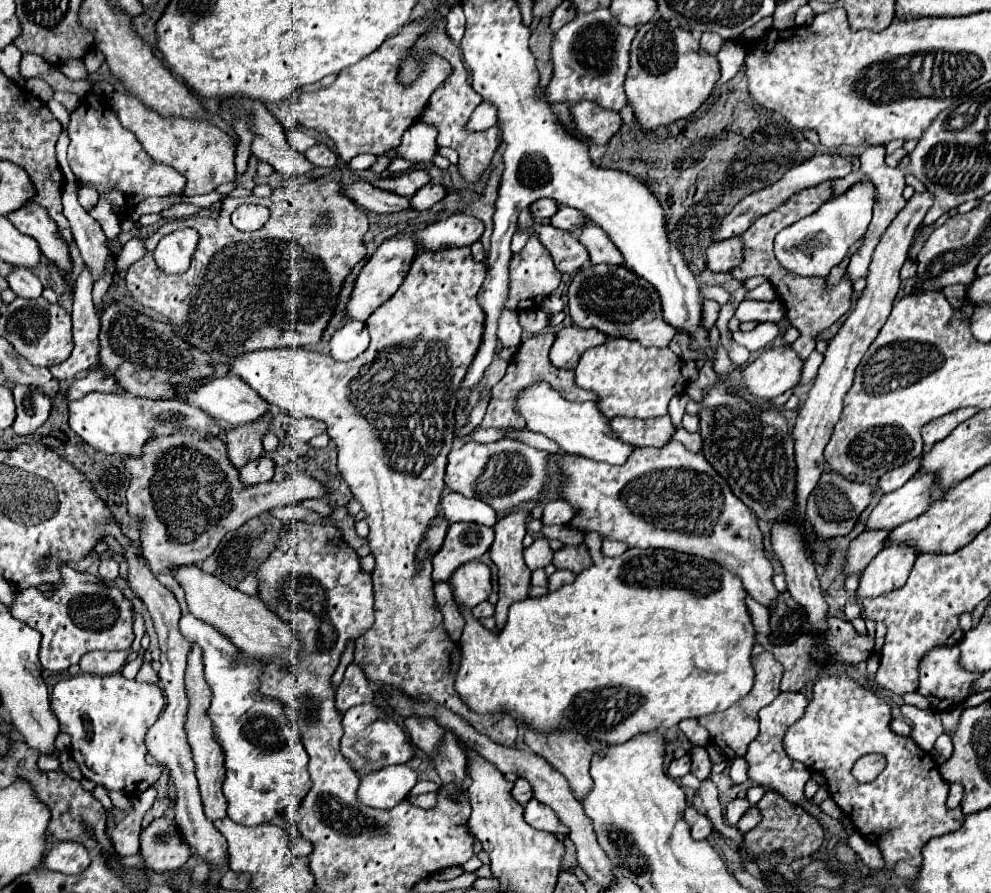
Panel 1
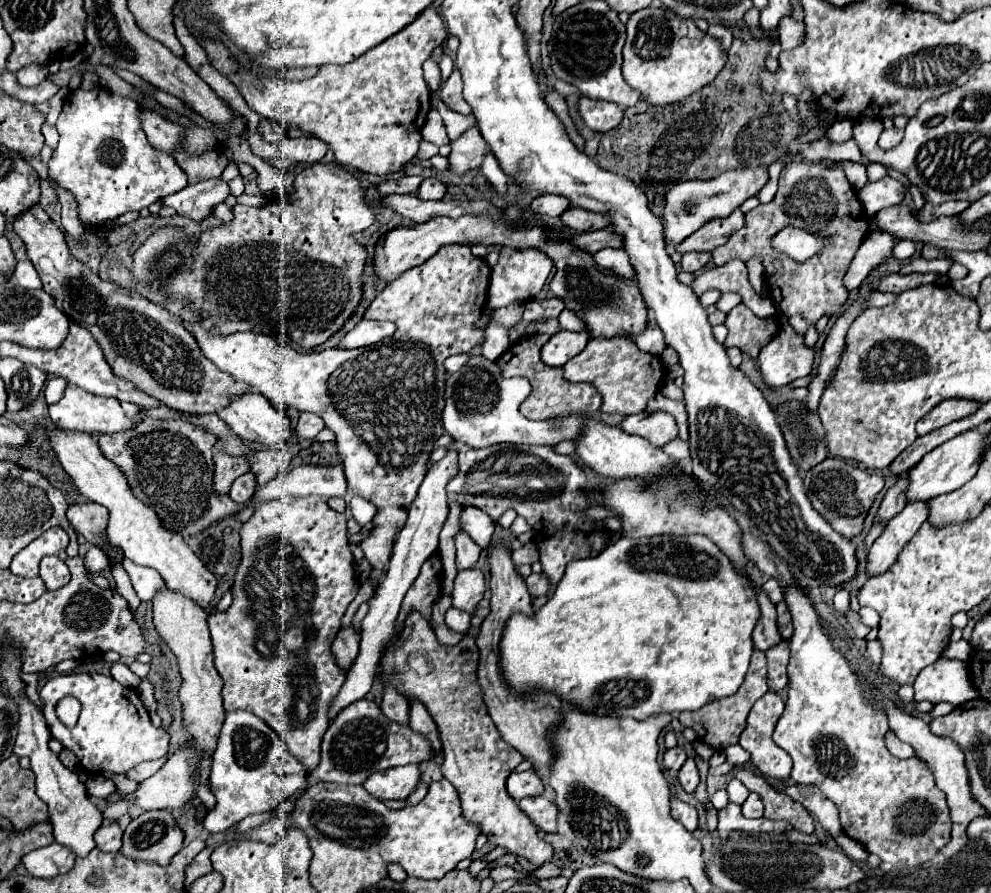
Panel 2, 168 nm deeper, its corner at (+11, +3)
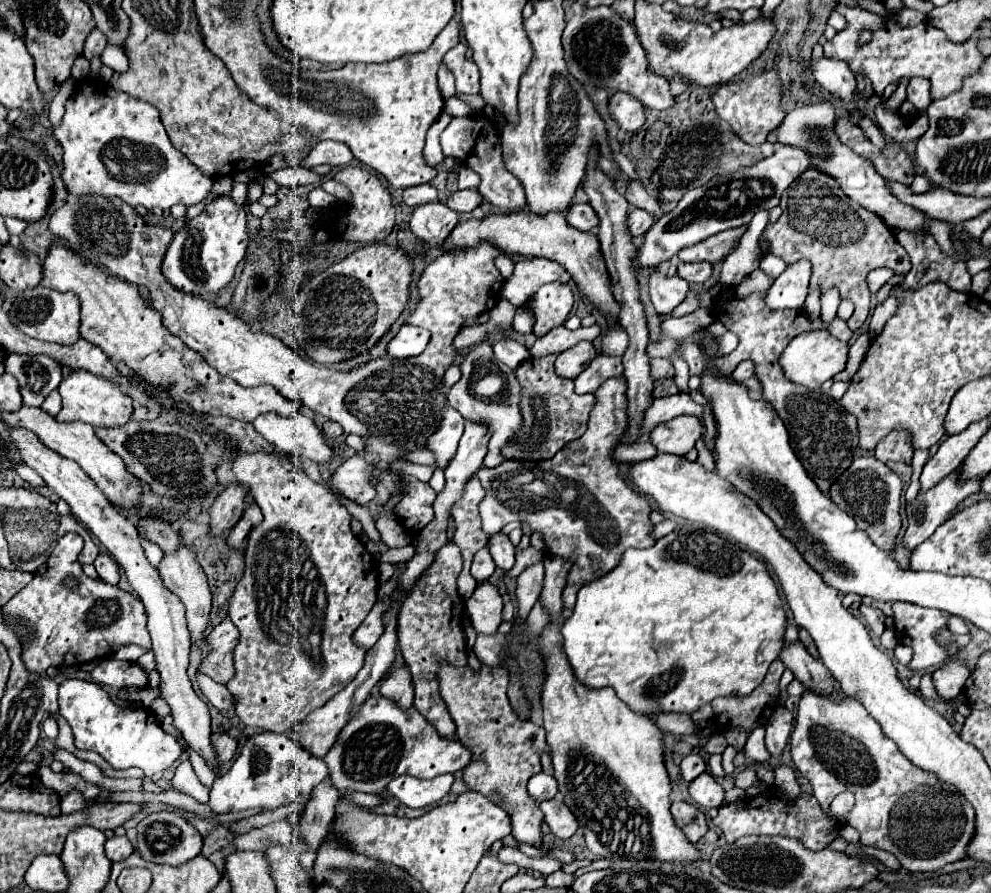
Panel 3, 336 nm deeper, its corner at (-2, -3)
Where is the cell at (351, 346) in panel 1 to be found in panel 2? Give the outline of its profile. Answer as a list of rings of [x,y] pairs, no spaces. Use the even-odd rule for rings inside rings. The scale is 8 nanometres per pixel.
[[[360,320],[356,328],[352,328],[338,344],[338,348],[360,348],[360,346],[370,346],[380,342],[384,336],[392,334],[396,328],[392,322],[370,322],[370,320]]]

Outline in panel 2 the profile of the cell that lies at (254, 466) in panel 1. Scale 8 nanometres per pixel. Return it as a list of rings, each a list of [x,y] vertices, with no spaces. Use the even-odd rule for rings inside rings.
[[[246,472],[246,474],[242,474],[240,478],[234,480],[228,494],[234,502],[248,502],[248,498],[252,498],[252,494],[256,492],[256,486],[258,486],[256,476],[252,472]]]

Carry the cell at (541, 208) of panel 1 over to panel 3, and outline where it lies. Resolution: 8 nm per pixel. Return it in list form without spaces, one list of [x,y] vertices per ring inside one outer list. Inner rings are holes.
[[[573,204],[565,218],[573,228],[581,232],[591,232],[593,228],[599,226],[599,216],[589,204]]]

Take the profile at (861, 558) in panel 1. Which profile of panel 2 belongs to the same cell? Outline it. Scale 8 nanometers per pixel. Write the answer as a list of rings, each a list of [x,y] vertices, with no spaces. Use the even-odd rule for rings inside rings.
[[[900,474],[898,476],[898,482],[886,492],[886,496],[884,496],[884,500],[882,500],[882,504],[880,504],[880,508],[878,508],[878,512],[876,512],[876,518],[874,518],[874,524],[876,522],[888,522],[888,520],[892,520],[898,512],[902,512],[904,510],[904,506],[906,506],[906,502],[904,502],[904,498],[900,498],[900,490],[904,488],[904,474]]]

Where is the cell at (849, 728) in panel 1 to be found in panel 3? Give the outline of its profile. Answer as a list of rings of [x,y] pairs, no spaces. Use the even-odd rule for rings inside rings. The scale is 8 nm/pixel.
[[[805,690],[799,702],[797,726],[791,738],[791,756],[795,768],[809,780],[813,796],[827,814],[835,794],[851,790],[855,794],[853,818],[845,818],[845,822],[859,830],[863,846],[875,846],[891,852],[905,870],[933,872],[967,856],[967,846],[975,834],[973,806],[963,798],[963,794],[959,794],[957,788],[953,788],[953,784],[939,780],[935,774],[917,768],[909,758],[905,758],[897,744],[893,744],[893,740],[881,732],[881,726],[865,712],[863,704],[857,700],[845,696],[841,702],[829,702],[827,696]]]

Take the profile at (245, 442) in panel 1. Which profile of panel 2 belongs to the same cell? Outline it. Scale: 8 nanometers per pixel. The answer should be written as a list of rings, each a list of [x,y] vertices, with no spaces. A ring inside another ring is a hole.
[[[216,450],[214,454],[214,464],[216,464],[216,472],[214,472],[214,484],[216,484],[216,492],[218,494],[226,494],[232,486],[232,482],[250,470],[250,464],[244,456],[232,456],[226,454],[224,450]]]

